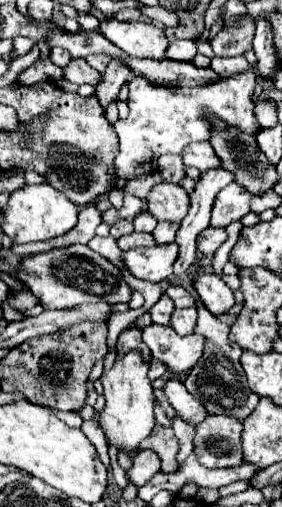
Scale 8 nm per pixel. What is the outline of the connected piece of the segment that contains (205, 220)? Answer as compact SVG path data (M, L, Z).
M223 168L201 174L199 184L191 192L191 210L187 218L183 218L181 228L177 230L179 258L175 260L175 266L173 266L175 276L193 274L195 264L197 264L197 236L205 228L209 228L209 218L211 218L215 196L233 180L235 180L235 174Z

